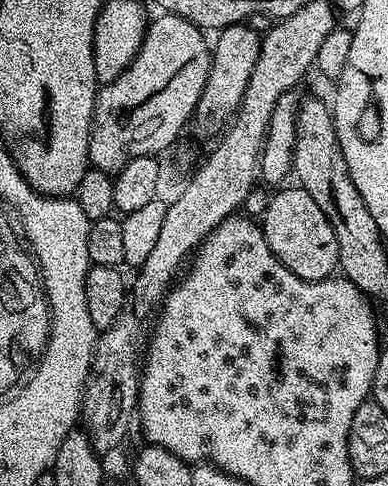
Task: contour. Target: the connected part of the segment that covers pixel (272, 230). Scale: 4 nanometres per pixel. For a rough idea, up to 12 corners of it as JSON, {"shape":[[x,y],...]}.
{"shape":[[296,184],[265,203],[259,225],[303,280],[334,277],[339,240]]}

